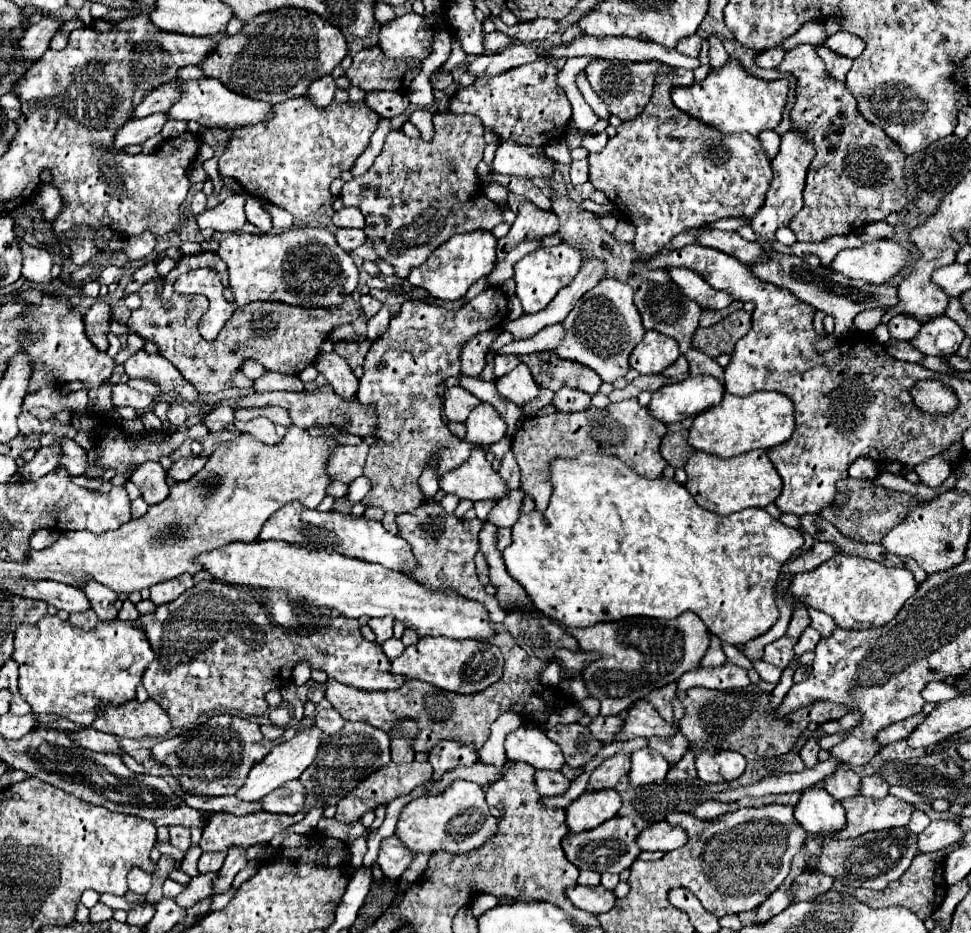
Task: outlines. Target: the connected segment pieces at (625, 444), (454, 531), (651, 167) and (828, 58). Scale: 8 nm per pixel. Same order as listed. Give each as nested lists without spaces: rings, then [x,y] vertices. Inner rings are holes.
[[[623,400],[605,410],[587,408],[583,412],[555,412],[541,418],[525,418],[521,430],[513,436],[513,452],[521,468],[521,490],[535,500],[535,510],[545,512],[553,486],[549,484],[549,464],[555,458],[573,458],[581,452],[615,456],[645,478],[661,478],[667,462],[659,454],[659,444],[667,434],[665,424],[649,416],[637,400]]]
[[[433,502],[431,506],[423,504],[415,512],[399,516],[397,518],[398,535],[411,544],[412,553],[417,558],[417,570],[413,576],[429,586],[431,590],[451,590],[457,596],[463,596],[467,600],[475,600],[485,606],[485,610],[491,614],[493,622],[503,622],[505,612],[499,608],[499,602],[495,596],[489,596],[485,592],[485,586],[479,582],[475,572],[473,556],[479,550],[477,534],[483,528],[483,520],[459,520],[453,514],[447,514],[439,502]]]
[[[677,70],[677,74],[661,74],[655,84],[655,92],[635,120],[623,122],[617,130],[619,134],[609,138],[607,146],[599,154],[589,154],[589,182],[607,194],[619,214],[623,214],[635,226],[633,248],[643,256],[653,256],[661,252],[677,234],[711,224],[721,218],[755,218],[761,204],[765,202],[765,192],[773,176],[769,160],[755,136],[745,132],[721,134],[711,126],[691,120],[681,112],[669,92],[673,86],[687,88],[693,84],[691,70]]]
[[[817,46],[817,54],[823,58],[823,62],[825,62],[825,70],[829,72],[829,76],[833,76],[833,80],[845,80],[845,76],[847,76],[847,72],[849,72],[849,68],[851,68],[851,64],[853,64],[853,60],[851,58],[845,58],[845,56],[839,56],[839,54],[835,54],[835,52],[831,52],[829,48],[825,48],[825,46]]]

